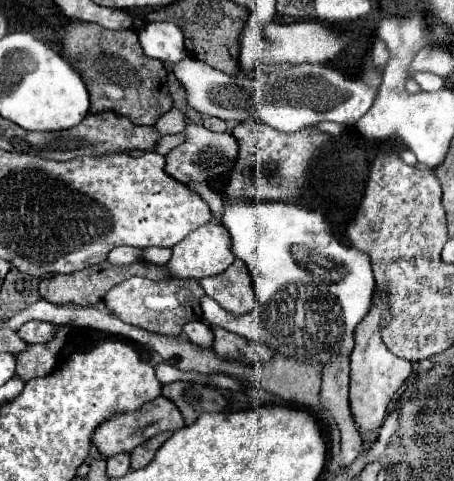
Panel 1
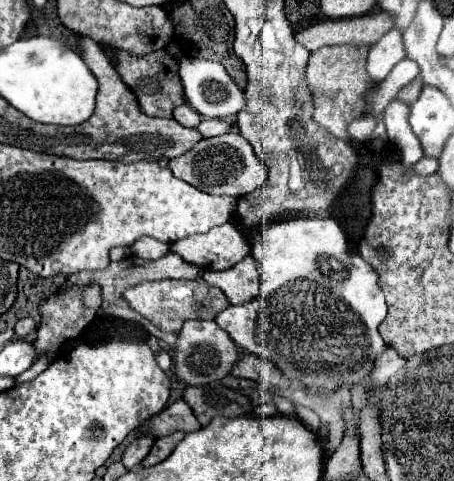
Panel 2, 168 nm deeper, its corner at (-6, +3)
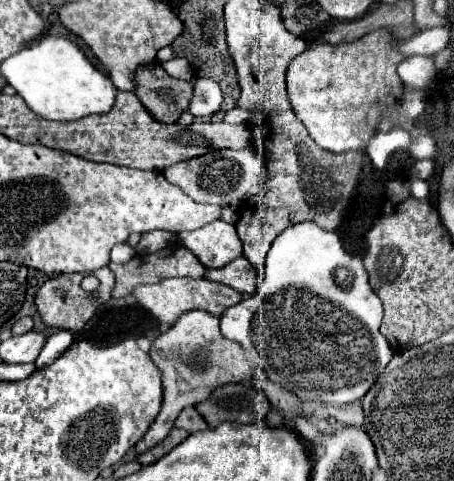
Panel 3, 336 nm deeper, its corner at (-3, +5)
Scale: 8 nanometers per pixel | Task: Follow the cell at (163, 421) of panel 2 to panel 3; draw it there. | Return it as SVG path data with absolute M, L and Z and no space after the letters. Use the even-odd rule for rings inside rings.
M187 407L187 409L183 409L183 411L181 411L181 415L179 415L179 417L177 417L177 421L175 421L175 427L185 429L185 431L189 431L189 433L209 429L209 425L207 425L207 423L205 423L205 419L197 413L197 409L195 409L195 407Z

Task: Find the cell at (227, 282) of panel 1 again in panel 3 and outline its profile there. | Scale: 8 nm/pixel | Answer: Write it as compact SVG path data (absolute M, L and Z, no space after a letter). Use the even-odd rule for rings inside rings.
M237 257L235 261L231 261L229 265L225 265L221 269L207 269L205 279L229 285L243 295L251 295L257 291L255 269L251 267L251 263L245 257Z

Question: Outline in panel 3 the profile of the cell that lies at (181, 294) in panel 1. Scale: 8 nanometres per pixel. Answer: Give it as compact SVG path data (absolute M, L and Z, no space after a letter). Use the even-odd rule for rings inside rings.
M191 277L163 279L161 283L155 283L155 285L139 285L133 295L147 311L151 311L161 323L167 323L167 325L173 325L181 313L191 311L191 309L203 309L203 311L219 317L225 309L229 309L231 305L237 305L243 299L241 293L237 293L235 289L231 289L227 285L213 283L207 279L191 279Z

